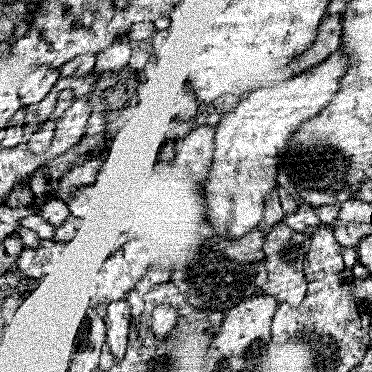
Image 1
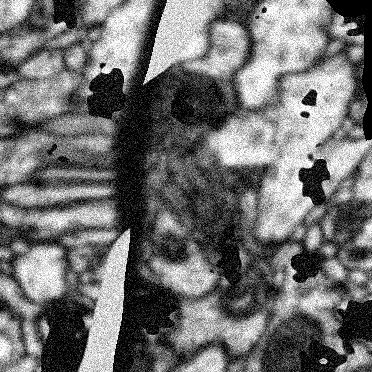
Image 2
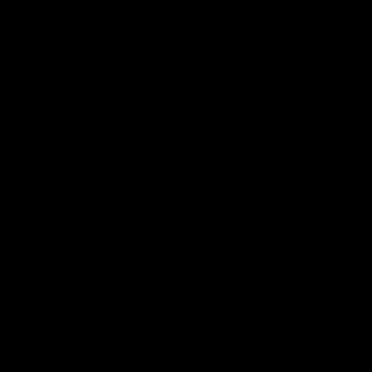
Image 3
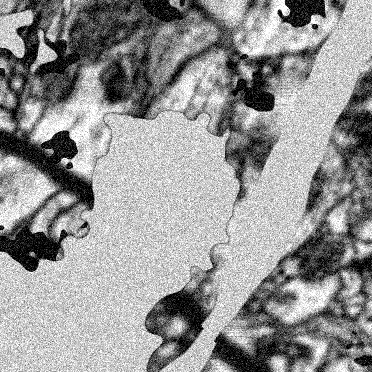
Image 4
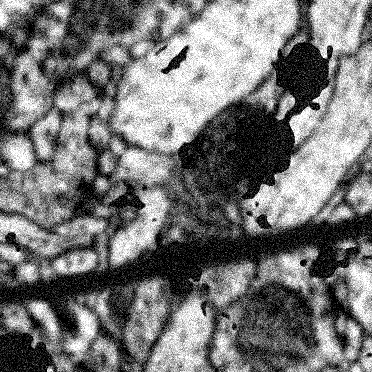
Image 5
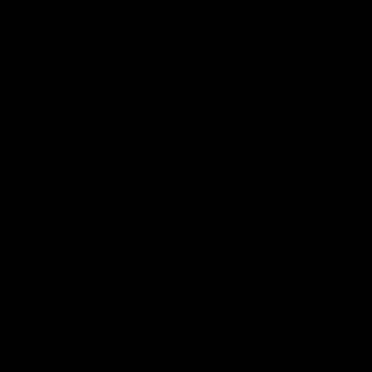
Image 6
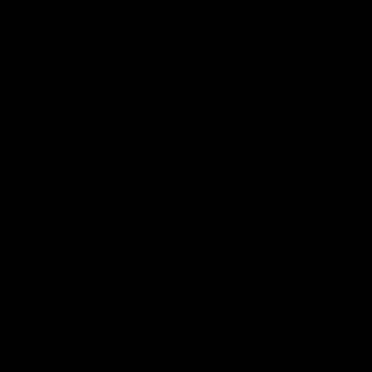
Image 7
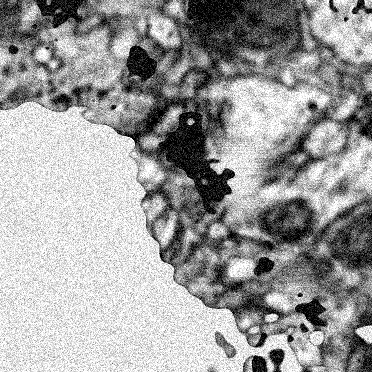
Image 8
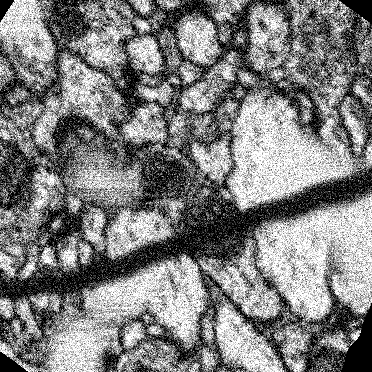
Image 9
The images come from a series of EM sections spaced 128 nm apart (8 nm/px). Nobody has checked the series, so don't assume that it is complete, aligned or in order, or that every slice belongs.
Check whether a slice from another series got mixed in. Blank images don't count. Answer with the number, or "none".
8

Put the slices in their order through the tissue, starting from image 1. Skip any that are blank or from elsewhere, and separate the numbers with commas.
1, 5, 2, 9, 4

